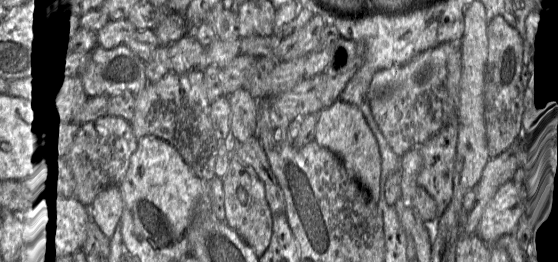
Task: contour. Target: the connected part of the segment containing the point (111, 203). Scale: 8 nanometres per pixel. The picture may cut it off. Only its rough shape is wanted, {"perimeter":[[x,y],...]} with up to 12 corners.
{"perimeter":[[120,189],[103,190],[88,209],[110,239],[122,217]]}

